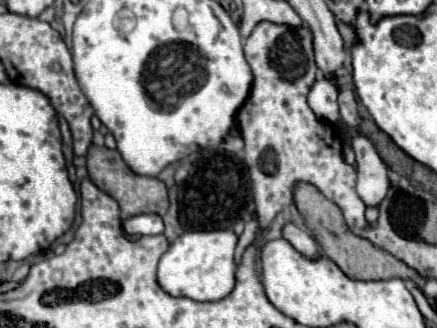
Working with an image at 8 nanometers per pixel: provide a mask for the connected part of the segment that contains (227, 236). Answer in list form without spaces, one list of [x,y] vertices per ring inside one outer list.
[[[232,229],[218,231],[185,231],[164,253],[158,265],[158,283],[172,297],[190,297],[194,301],[224,299],[234,287],[234,251],[238,235]]]

